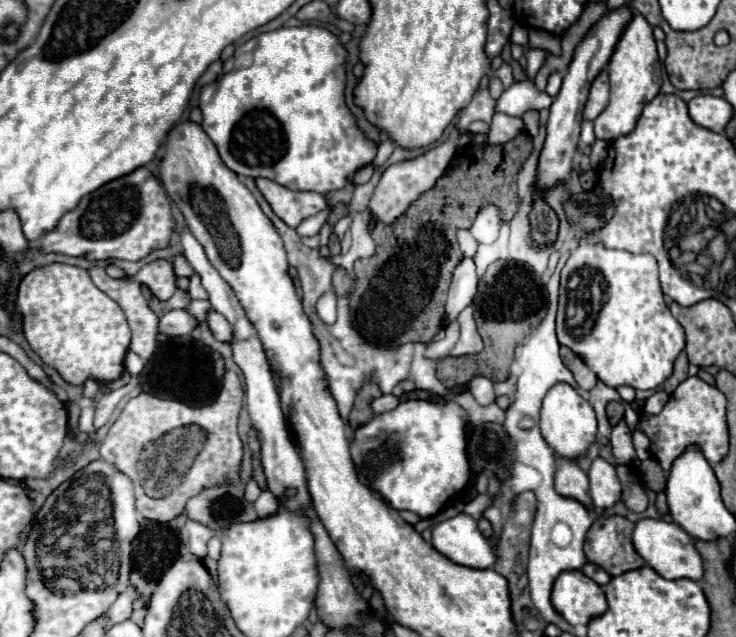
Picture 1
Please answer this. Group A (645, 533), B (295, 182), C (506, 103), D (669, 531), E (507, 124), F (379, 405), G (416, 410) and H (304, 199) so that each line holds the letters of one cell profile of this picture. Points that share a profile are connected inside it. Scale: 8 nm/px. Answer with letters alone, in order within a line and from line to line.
A D
B
C
E
F
G
H

